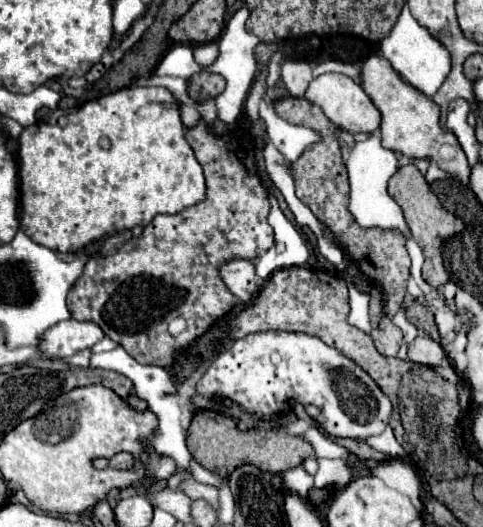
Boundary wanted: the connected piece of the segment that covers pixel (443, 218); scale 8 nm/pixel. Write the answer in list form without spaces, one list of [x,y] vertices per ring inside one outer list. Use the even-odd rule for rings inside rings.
[[[404,165],[396,171],[396,175],[392,175],[390,179],[390,185],[388,185],[388,193],[392,195],[392,199],[402,207],[404,211],[404,217],[406,217],[406,223],[412,231],[412,239],[422,247],[424,255],[426,255],[426,261],[424,261],[424,267],[422,267],[422,275],[424,279],[432,285],[432,287],[440,287],[448,281],[448,273],[444,269],[444,263],[442,263],[442,243],[446,237],[452,237],[454,233],[462,231],[464,225],[460,219],[456,219],[454,215],[450,215],[442,203],[438,201],[438,197],[430,191],[424,175],[416,169],[416,165]]]

